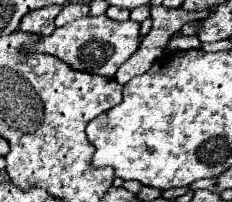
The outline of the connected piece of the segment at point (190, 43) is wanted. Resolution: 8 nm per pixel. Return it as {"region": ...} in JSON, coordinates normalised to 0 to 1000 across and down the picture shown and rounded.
{"region":[[[763,158],[741,178],[716,228],[720,248],[763,257],[780,248],[853,243],[866,208],[841,178],[780,178],[780,158]]]}

